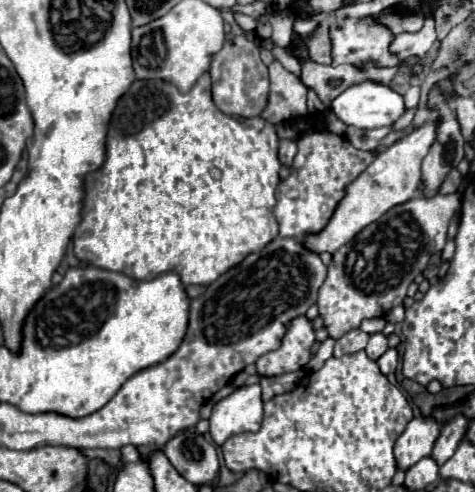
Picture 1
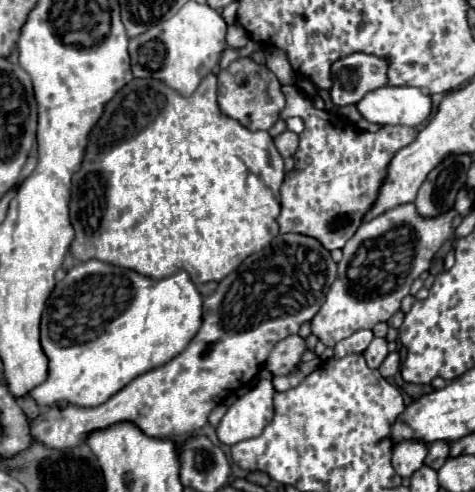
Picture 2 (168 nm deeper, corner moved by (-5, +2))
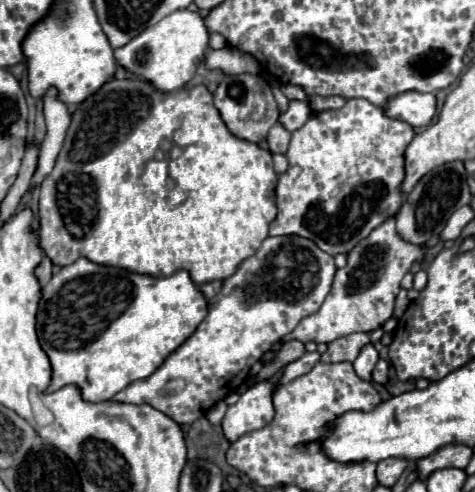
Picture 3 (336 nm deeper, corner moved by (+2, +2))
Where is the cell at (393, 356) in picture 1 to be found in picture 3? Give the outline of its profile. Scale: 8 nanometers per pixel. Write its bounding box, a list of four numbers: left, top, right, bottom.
[372,359,388,383]

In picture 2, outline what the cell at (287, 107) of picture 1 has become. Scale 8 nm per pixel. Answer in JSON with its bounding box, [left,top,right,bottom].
[277,85,417,251]

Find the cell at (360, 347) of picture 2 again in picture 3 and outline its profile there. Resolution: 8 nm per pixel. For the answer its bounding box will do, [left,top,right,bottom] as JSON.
[322,333,370,363]

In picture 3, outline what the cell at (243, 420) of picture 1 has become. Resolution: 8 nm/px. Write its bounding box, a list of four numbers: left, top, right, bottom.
[222,381,274,443]

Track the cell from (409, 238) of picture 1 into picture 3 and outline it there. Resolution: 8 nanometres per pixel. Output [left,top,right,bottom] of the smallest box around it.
[281,217,426,343]

